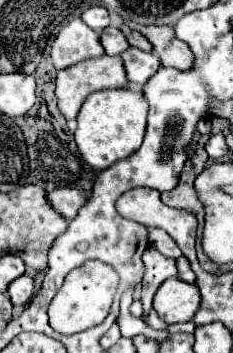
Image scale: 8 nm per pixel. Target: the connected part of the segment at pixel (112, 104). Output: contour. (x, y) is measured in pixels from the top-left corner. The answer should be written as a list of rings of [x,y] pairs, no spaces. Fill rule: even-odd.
[[[130,87],[104,89],[88,95],[78,113],[78,129],[74,133],[78,151],[84,157],[84,161],[96,171],[102,171],[112,163],[132,155],[142,145],[146,129],[146,113],[148,103],[144,101],[144,95]]]

